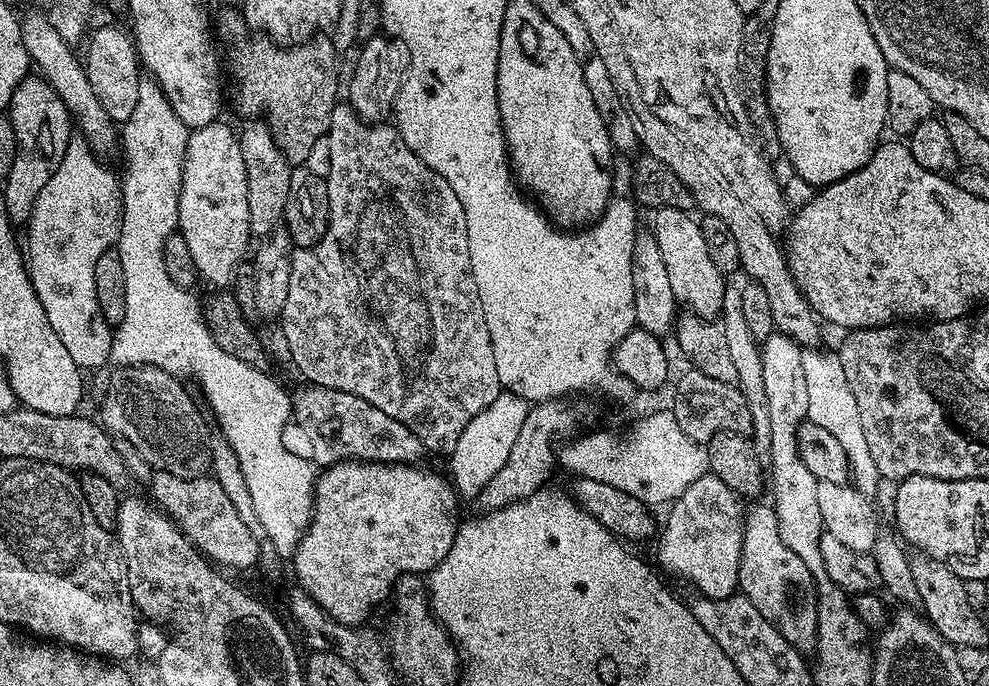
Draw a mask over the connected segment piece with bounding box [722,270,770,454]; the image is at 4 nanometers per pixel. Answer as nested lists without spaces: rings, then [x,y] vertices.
[[[737,270],[725,279],[722,298],[722,323],[726,330],[726,346],[730,349],[734,361],[734,370],[738,370],[736,387],[746,400],[750,417],[750,436],[756,445],[757,453],[767,453],[770,446],[770,414],[766,402],[766,386],[762,378],[762,348],[746,326],[742,315],[742,290],[750,283],[746,273]]]

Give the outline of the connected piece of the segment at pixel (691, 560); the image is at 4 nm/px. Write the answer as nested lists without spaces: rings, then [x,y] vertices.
[[[707,474],[691,483],[676,500],[672,501],[670,508],[672,512],[668,516],[668,521],[663,521],[662,531],[659,533],[660,549],[656,556],[660,559],[660,564],[672,576],[681,576],[688,584],[693,584],[697,588],[701,597],[710,600],[727,600],[729,596],[737,591],[740,579],[738,570],[740,569],[740,555],[742,554],[742,516],[738,511],[735,512],[738,497],[736,493],[726,486],[716,476]]]

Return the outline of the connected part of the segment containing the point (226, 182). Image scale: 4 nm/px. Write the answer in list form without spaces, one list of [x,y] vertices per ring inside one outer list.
[[[213,122],[211,124],[207,124],[206,126],[195,129],[195,131],[189,135],[188,145],[186,146],[186,154],[184,155],[182,186],[180,187],[180,222],[178,225],[178,232],[179,235],[183,236],[186,246],[190,250],[190,258],[194,258],[194,266],[196,267],[197,273],[199,273],[203,279],[205,276],[206,279],[216,284],[214,286],[228,286],[233,283],[236,269],[240,267],[242,261],[249,255],[250,244],[248,248],[248,240],[250,241],[252,231],[250,230],[250,202],[248,201],[246,162],[243,161],[242,150],[240,149],[240,138],[239,135],[237,135],[237,133],[234,131],[234,128],[232,132],[230,125],[220,123],[221,122]]]

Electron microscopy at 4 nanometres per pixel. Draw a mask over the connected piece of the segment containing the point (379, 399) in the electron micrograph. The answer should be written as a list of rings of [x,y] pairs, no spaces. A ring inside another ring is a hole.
[[[337,103],[332,115],[332,127],[326,137],[330,142],[330,174],[326,177],[330,194],[330,222],[326,234],[313,248],[296,248],[290,266],[290,291],[286,293],[286,306],[282,310],[278,327],[286,332],[290,342],[291,363],[305,377],[307,383],[326,386],[330,390],[340,390],[354,394],[398,418],[424,443],[429,453],[451,454],[462,438],[462,430],[470,426],[474,414],[482,414],[494,398],[502,391],[498,382],[498,369],[494,366],[494,346],[490,342],[490,330],[486,330],[486,318],[482,314],[482,298],[478,298],[478,286],[474,286],[474,274],[470,266],[470,246],[466,234],[466,214],[458,194],[450,190],[450,182],[442,178],[400,137],[391,123],[369,124],[356,115],[351,104]]]

